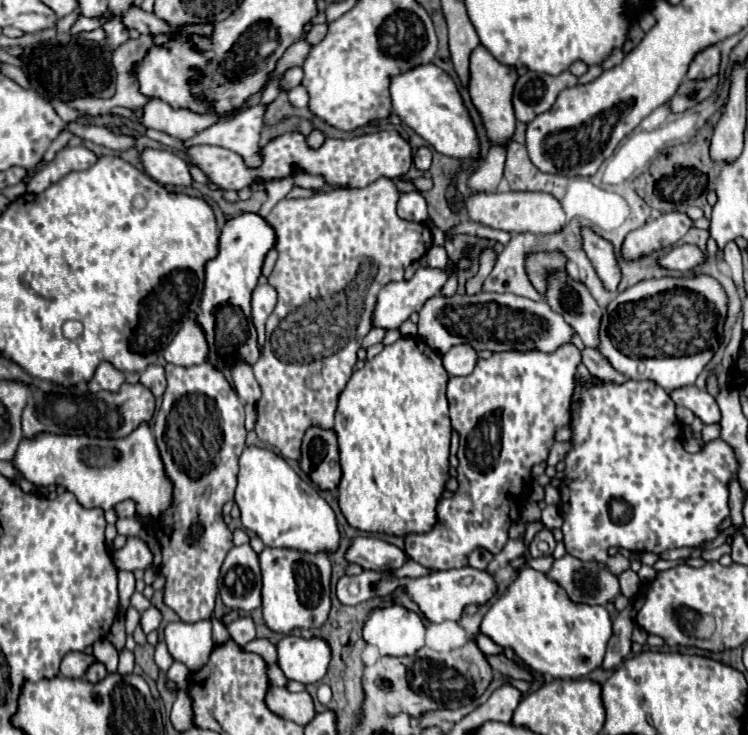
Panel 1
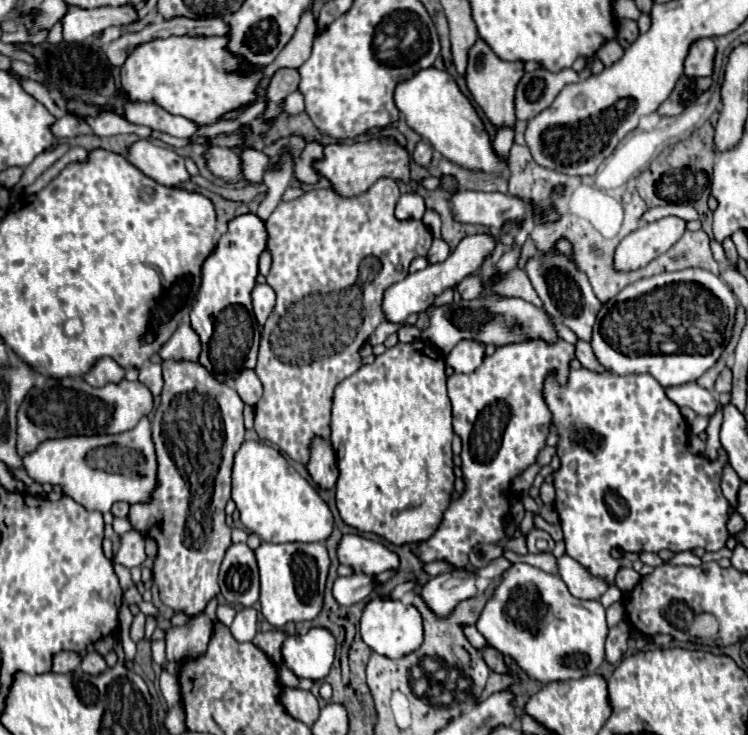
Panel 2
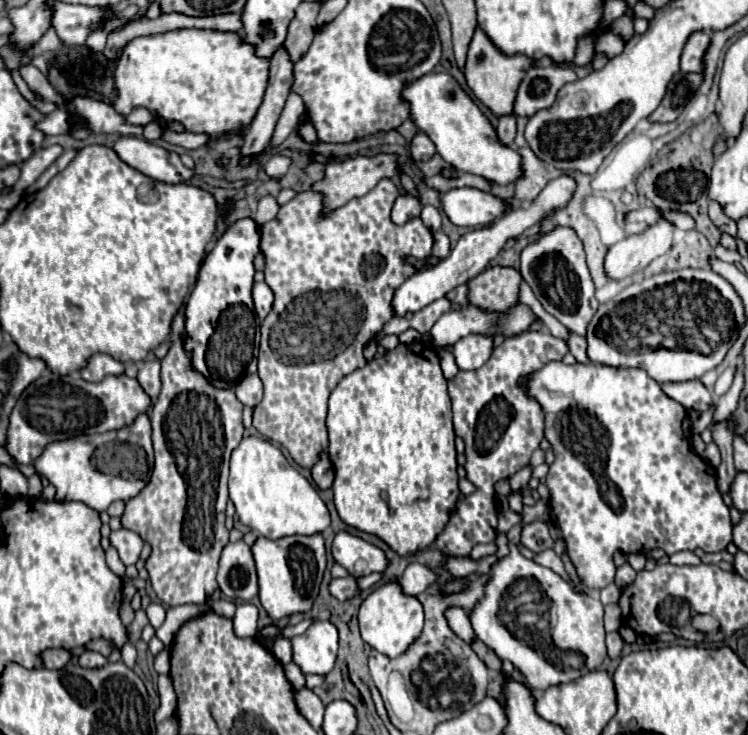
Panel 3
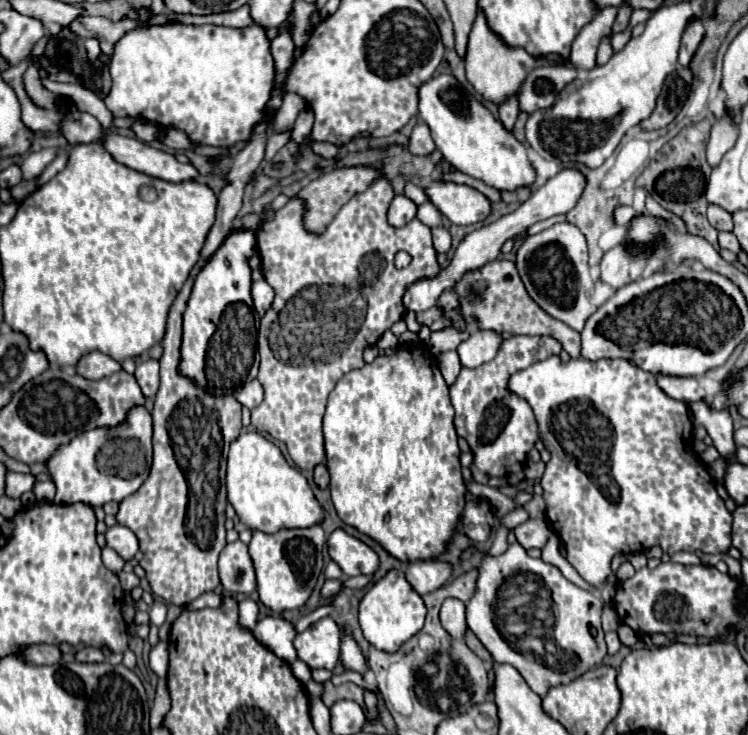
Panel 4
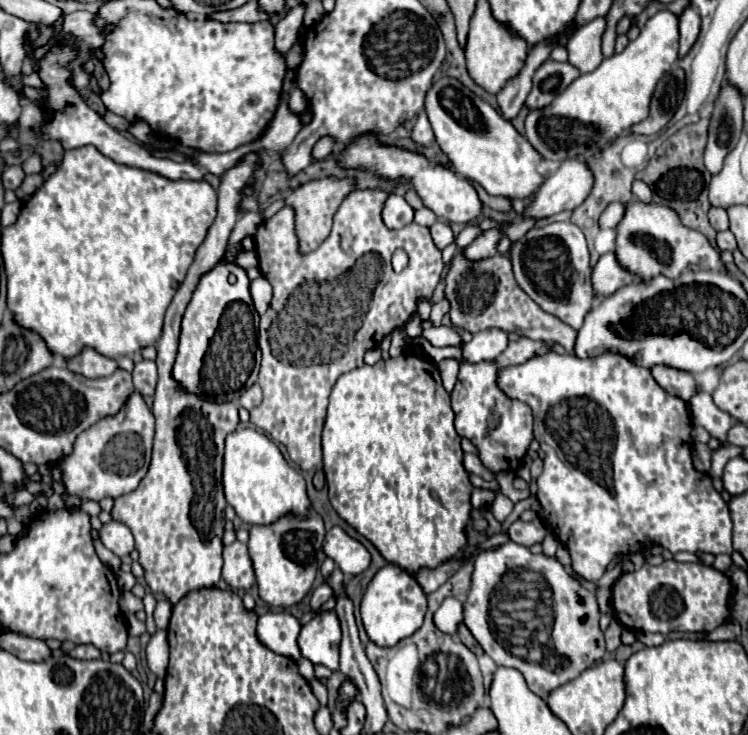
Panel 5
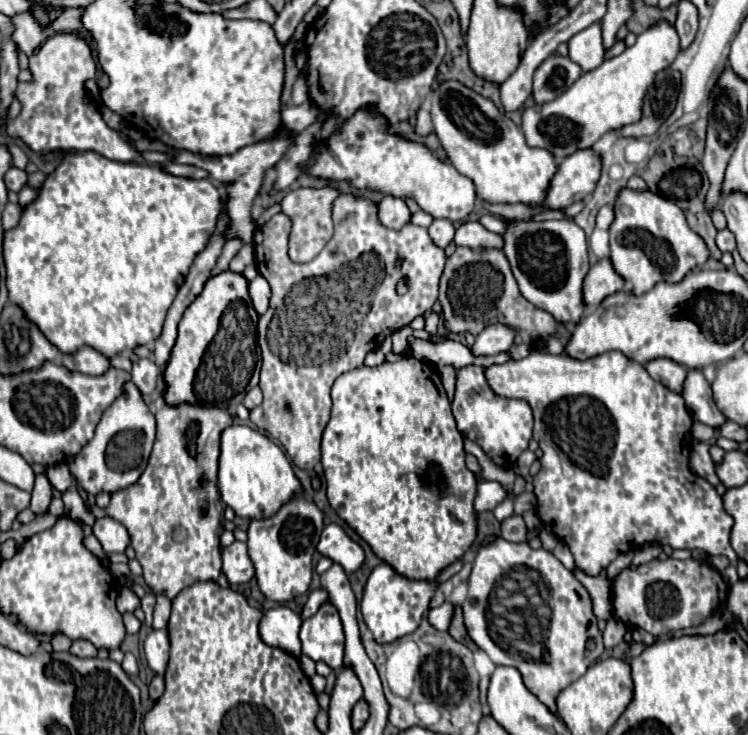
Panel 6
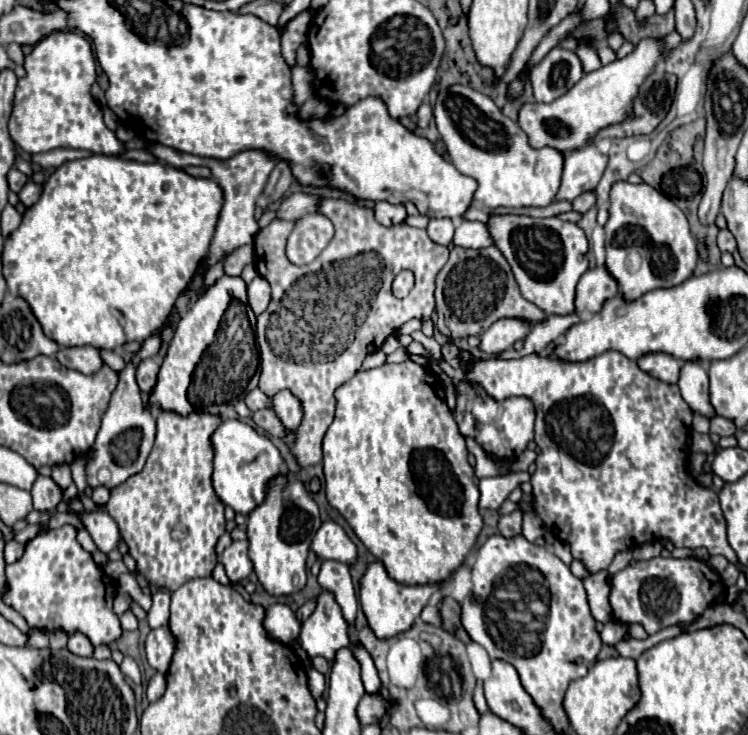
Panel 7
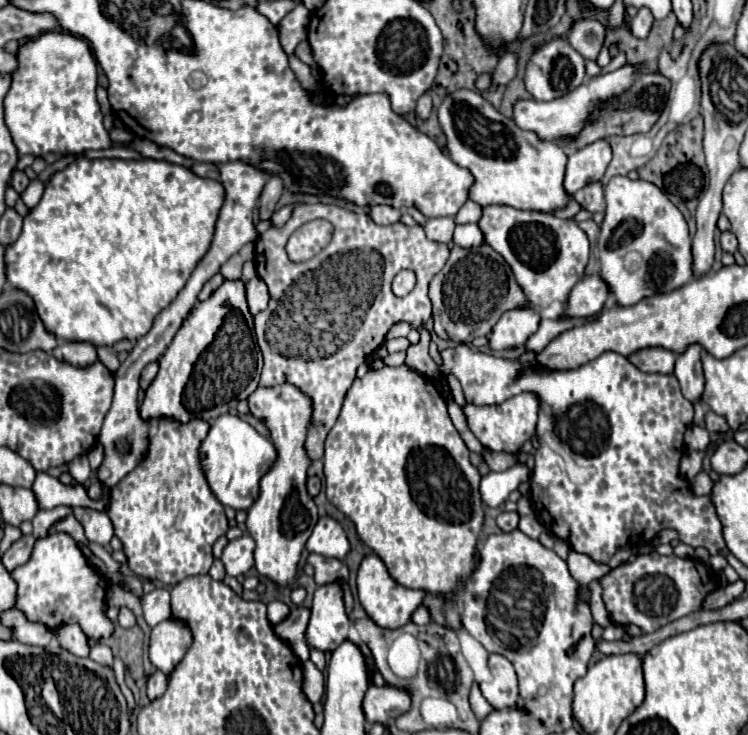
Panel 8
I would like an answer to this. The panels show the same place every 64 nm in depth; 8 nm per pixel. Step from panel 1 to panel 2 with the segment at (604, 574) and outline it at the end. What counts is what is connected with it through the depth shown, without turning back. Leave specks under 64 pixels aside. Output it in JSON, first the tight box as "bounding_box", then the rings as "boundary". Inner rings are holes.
{"bounding_box":[558,554,610,600],"boundary":[[[568,554],[558,558],[558,576],[566,582],[570,594],[580,600],[600,600],[600,596],[610,586],[604,578],[592,576],[588,568],[572,560]]]}

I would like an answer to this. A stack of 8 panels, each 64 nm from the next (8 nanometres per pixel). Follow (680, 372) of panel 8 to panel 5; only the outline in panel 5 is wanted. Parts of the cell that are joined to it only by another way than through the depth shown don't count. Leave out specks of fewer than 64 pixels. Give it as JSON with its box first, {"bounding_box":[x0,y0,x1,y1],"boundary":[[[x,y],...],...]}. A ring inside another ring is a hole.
{"bounding_box":[690,392,732,444],"boundary":[[[698,392],[690,402],[690,416],[692,422],[698,426],[704,426],[712,438],[720,440],[720,444],[726,444],[726,434],[728,428],[732,428],[732,416],[728,416],[728,412],[722,412],[720,408],[716,408],[716,404],[712,402],[712,396],[708,392]]]}

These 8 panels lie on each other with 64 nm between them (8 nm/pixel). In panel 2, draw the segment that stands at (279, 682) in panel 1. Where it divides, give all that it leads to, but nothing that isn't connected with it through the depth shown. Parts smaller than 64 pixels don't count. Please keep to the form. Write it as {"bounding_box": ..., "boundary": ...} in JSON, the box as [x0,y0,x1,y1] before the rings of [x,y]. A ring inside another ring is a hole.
{"bounding_box":[276,662,298,688],"boundary":[[[280,662],[278,666],[276,666],[276,672],[278,672],[278,676],[280,676],[280,684],[282,686],[288,686],[288,688],[294,688],[296,684],[298,684],[298,678]]]}

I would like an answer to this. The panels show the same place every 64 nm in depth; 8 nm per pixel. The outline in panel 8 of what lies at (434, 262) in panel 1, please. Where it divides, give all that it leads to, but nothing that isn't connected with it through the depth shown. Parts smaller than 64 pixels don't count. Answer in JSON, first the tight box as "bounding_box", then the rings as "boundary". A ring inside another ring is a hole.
{"bounding_box":[424,218,454,244],"boundary":[[[430,218],[426,224],[424,224],[424,230],[426,230],[426,236],[434,242],[442,242],[442,244],[450,244],[452,242],[452,234],[454,234],[454,218]]]}

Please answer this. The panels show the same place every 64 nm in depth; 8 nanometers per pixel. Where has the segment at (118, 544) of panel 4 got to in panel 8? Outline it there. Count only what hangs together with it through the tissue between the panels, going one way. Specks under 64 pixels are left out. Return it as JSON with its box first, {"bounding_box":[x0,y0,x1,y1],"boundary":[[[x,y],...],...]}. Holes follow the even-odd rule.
{"bounding_box":[72,508,114,546],"boundary":[[[72,508],[72,514],[84,526],[86,538],[90,542],[96,542],[100,546],[110,544],[110,540],[114,536],[114,526],[112,526],[112,520],[108,518],[106,512],[98,512],[92,508]]]}

